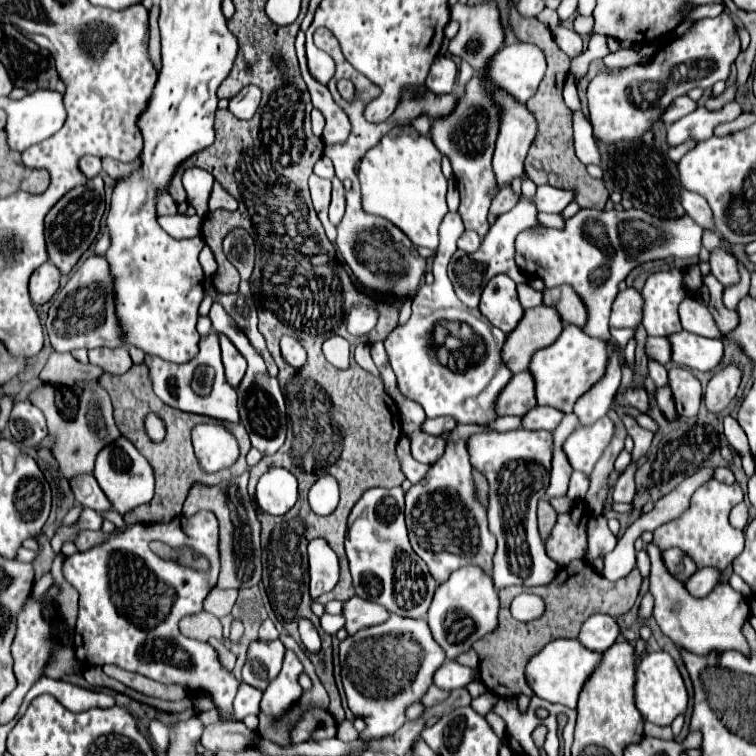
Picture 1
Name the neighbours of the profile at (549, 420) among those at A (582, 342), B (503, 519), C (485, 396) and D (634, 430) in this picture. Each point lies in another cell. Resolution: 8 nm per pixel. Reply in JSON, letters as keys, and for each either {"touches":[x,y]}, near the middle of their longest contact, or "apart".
{"A":{"touches":[552,407]},"B":{"touches":[537,429]},"C":"apart","D":"apart"}

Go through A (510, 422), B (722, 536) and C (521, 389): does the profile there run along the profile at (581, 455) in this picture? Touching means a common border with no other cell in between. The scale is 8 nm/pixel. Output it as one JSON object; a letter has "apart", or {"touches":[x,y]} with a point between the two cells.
{"A":"apart","B":"apart","C":"apart"}

